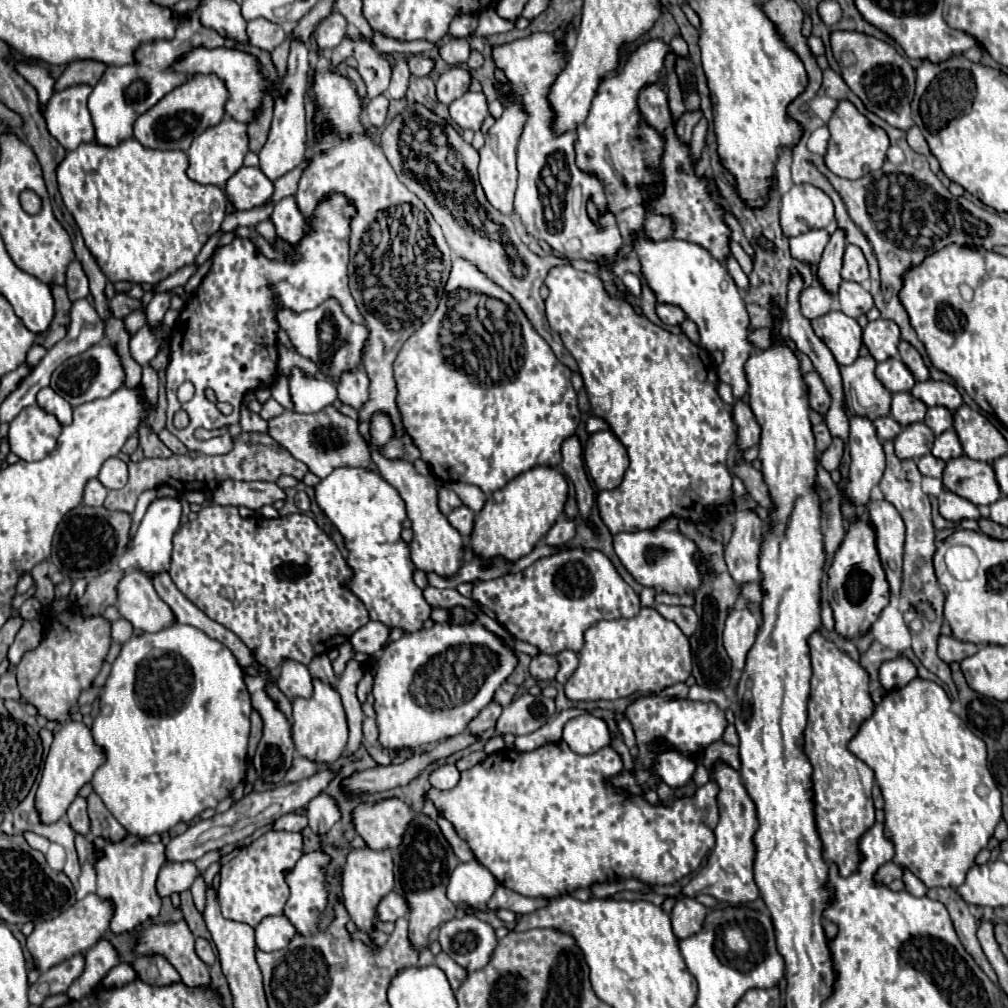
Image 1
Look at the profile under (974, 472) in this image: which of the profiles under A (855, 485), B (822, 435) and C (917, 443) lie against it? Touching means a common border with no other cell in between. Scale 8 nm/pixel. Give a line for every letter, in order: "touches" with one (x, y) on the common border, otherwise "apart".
A: apart
B: apart
C: apart

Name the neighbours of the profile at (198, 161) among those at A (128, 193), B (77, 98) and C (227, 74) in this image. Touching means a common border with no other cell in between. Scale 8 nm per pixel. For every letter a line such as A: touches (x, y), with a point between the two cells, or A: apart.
A: touches (195, 180)
B: apart
C: touches (235, 119)

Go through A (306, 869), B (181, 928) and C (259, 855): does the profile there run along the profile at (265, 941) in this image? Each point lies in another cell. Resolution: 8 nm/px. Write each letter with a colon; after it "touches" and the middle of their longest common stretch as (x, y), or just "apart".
A: touches (291, 922)
B: apart
C: touches (268, 916)

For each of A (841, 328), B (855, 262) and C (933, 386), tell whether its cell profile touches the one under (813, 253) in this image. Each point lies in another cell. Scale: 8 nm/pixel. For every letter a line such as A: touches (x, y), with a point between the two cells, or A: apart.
A: apart
B: apart
C: apart

